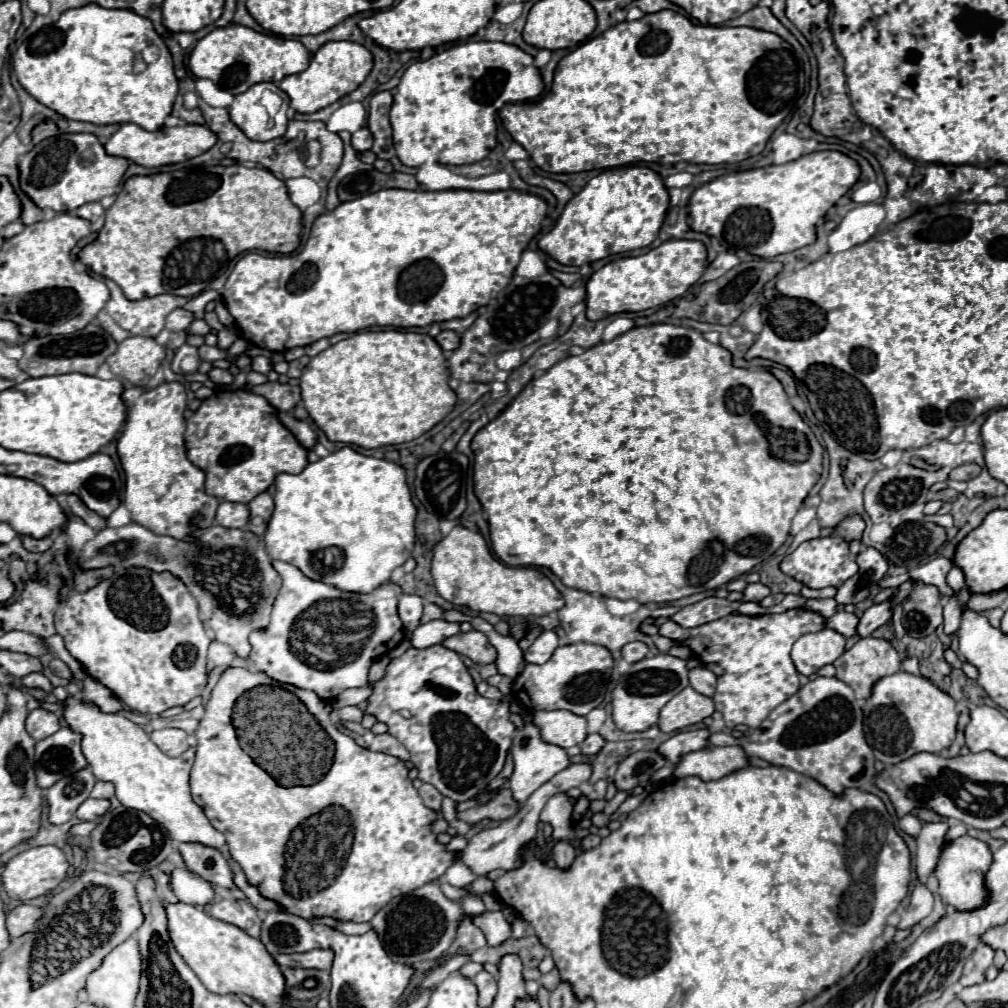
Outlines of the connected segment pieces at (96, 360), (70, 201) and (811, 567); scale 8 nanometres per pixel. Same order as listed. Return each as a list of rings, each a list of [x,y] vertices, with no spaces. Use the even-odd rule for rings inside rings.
[[[90,323],[78,333],[72,335],[48,335],[48,337],[32,337],[24,343],[24,357],[18,361],[20,369],[26,371],[30,377],[44,377],[44,375],[60,375],[60,373],[82,373],[82,375],[96,375],[98,367],[116,351],[116,341],[100,327]]]
[[[62,133],[58,137],[44,139],[32,151],[22,155],[22,159],[18,161],[20,189],[22,189],[22,193],[26,193],[34,201],[36,207],[52,209],[56,213],[68,213],[68,211],[74,211],[74,209],[86,205],[86,203],[100,201],[106,195],[114,195],[122,183],[128,163],[130,163],[128,159],[106,155],[102,143],[90,133]]]
[[[818,537],[812,541],[802,543],[794,553],[786,555],[786,559],[780,563],[780,569],[794,577],[796,581],[808,585],[810,589],[824,589],[824,587],[840,587],[848,577],[852,577],[858,571],[858,565],[854,561],[854,555],[848,551],[846,541],[842,537]]]

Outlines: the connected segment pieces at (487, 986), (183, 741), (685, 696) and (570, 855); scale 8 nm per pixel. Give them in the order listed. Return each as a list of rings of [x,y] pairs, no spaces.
[[[480,971],[472,981],[478,987],[478,1005],[480,1007],[490,1007],[494,997],[496,997],[496,979],[490,973]]]
[[[160,729],[152,731],[150,737],[168,757],[180,757],[188,749],[188,735],[182,729]]]
[[[686,687],[662,707],[658,727],[664,733],[676,733],[696,723],[702,723],[712,713],[714,701],[710,697],[700,695],[692,687]]]
[[[556,841],[556,843],[554,843],[554,847],[552,847],[552,857],[554,857],[554,861],[556,861],[556,865],[558,865],[558,867],[566,869],[566,867],[570,867],[570,863],[574,861],[576,851],[574,851],[574,847],[572,847],[570,843]]]

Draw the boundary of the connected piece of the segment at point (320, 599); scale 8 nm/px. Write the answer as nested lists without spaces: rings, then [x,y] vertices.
[[[272,561],[272,567],[282,577],[282,589],[274,601],[270,627],[264,633],[254,631],[250,635],[250,643],[252,643],[250,659],[256,671],[266,673],[270,679],[278,683],[294,685],[298,689],[310,689],[328,703],[332,703],[332,699],[336,699],[346,689],[364,687],[368,683],[370,665],[378,657],[392,651],[404,639],[404,627],[396,613],[396,605],[402,595],[402,589],[394,583],[384,583],[368,595],[346,593],[326,583],[304,577],[300,569],[290,563]]]

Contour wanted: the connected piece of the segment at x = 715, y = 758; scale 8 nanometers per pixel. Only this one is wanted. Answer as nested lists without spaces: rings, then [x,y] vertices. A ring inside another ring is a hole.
[[[710,745],[682,757],[682,761],[674,771],[674,777],[680,779],[680,777],[698,775],[702,781],[712,781],[712,779],[722,779],[748,765],[750,765],[748,755],[742,753],[740,745],[732,745],[732,747]]]

